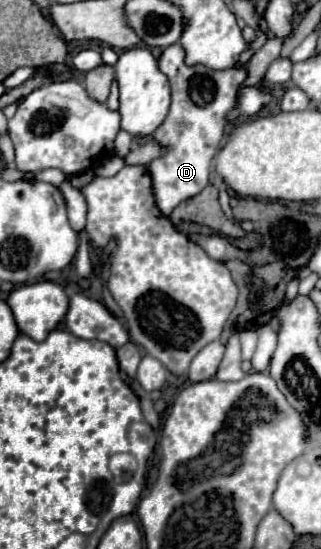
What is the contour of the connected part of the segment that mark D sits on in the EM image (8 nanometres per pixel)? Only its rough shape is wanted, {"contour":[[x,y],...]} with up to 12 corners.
{"contour":[[163,49],[171,107],[149,163],[169,215],[203,191],[243,67],[187,67]]}

